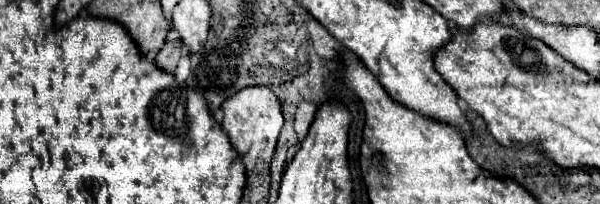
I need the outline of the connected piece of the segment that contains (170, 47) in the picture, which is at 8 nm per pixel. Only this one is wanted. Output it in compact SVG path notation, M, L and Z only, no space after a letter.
M179 40L175 42L167 42L153 58L153 62L163 70L163 72L171 72L175 70L179 58L181 58L181 52L183 52L183 44Z

